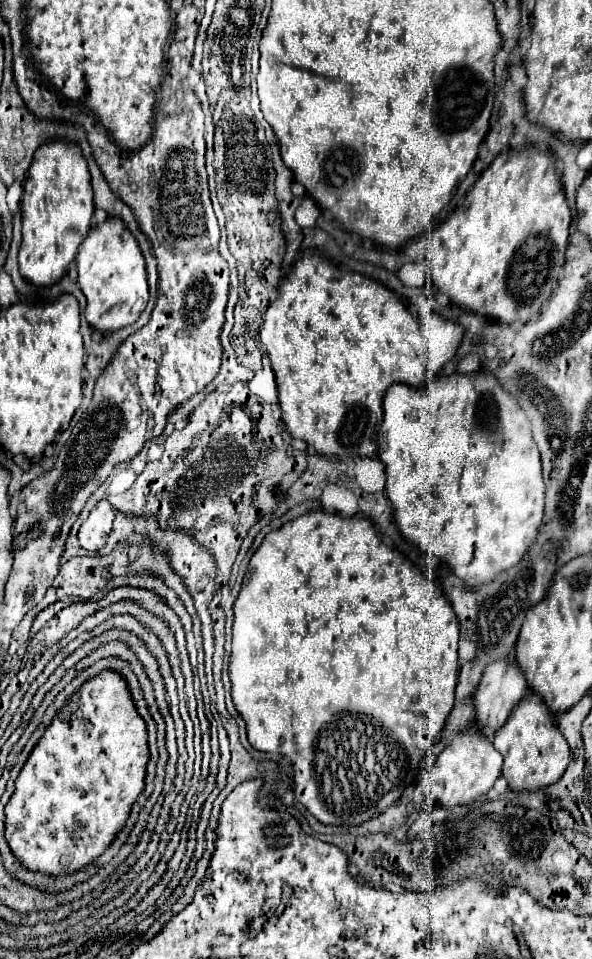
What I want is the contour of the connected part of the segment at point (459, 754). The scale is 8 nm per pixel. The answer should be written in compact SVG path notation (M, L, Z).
M466 729L466 733L458 733L458 737L454 737L454 741L450 741L450 745L438 755L438 761L430 771L432 797L442 807L470 803L494 785L494 781L500 777L500 767L502 757L494 745L482 737L482 733L472 733Z

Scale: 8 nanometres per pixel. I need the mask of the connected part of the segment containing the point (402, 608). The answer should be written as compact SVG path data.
M322 509L308 511L264 537L260 549L250 559L248 577L244 579L240 595L234 603L230 663L232 697L238 713L246 721L248 741L252 747L280 753L292 761L296 801L302 803L320 823L358 825L398 801L402 791L416 781L416 769L454 707L454 687L458 681L458 629L460 623L456 613L438 585L428 581L410 561L406 561L400 551L388 549L378 537L370 519L362 515L344 517L340 513L326 513Z

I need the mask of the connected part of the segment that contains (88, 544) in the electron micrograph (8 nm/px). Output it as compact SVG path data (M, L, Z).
M100 501L90 511L88 519L80 525L80 531L78 531L80 545L86 551L98 551L98 549L102 549L102 545L106 543L108 533L112 529L114 517L116 517L116 511L112 509L112 505L108 501Z

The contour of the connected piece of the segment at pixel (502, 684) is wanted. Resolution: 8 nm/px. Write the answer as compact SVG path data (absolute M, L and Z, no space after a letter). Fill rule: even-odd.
M508 659L490 663L482 673L482 681L480 681L476 697L474 697L476 719L480 725L480 731L490 737L498 727L502 727L504 721L508 719L510 711L524 697L524 691L526 691L526 677L522 677L522 669L518 669L516 663L510 663Z

